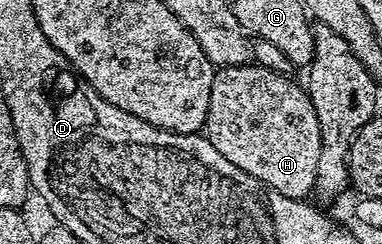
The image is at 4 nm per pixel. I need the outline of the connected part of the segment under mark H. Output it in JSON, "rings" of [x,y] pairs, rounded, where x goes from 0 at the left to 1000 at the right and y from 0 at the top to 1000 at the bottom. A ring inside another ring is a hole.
{"rings":[[[675,262],[641,270],[579,270],[558,311],[547,377],[547,459],[537,561],[599,656],[620,672],[631,705],[652,705],[683,738],[709,779],[736,803],[801,816],[804,791],[830,762],[830,656],[840,656],[840,525],[830,508],[830,459],[819,459],[814,398],[791,348],[770,336],[770,316],[728,303]]]}

